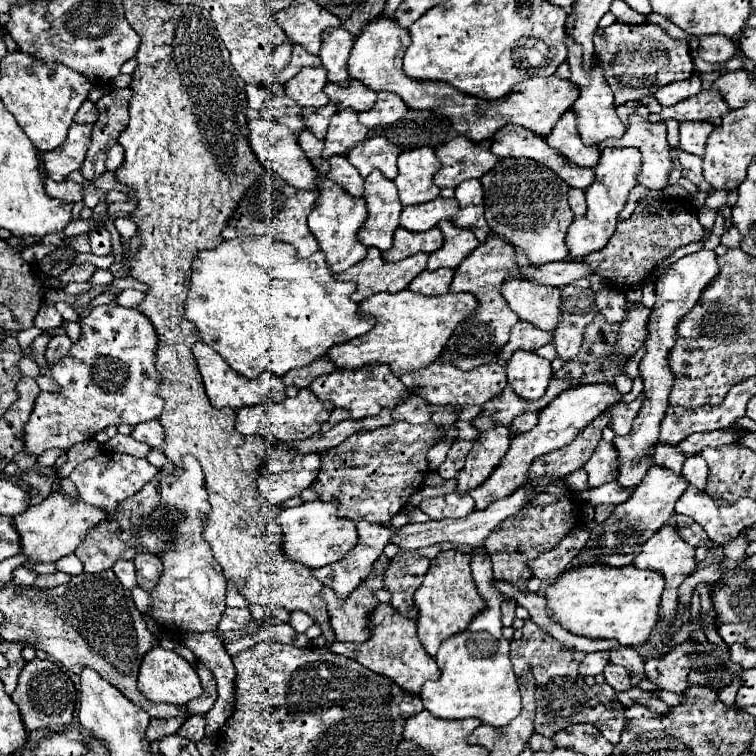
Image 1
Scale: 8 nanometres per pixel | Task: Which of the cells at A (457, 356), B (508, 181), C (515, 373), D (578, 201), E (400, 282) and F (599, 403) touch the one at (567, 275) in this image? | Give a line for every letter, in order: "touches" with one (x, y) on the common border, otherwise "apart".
A: touches (517, 263)
B: touches (532, 263)
C: apart
D: apart
E: apart
F: apart

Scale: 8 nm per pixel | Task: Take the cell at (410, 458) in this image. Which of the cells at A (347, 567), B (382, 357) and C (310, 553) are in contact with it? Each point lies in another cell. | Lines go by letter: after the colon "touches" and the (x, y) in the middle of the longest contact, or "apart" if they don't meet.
A: touches (371, 522)
B: apart
C: touches (337, 509)

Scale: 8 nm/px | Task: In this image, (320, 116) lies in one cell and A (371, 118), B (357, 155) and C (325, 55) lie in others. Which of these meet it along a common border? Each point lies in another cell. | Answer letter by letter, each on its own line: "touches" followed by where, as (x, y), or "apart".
A: apart
B: apart
C: apart

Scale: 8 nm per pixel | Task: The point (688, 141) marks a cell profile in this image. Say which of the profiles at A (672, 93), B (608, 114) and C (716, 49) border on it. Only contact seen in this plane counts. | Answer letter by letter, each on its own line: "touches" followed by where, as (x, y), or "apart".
A: apart
B: apart
C: apart

